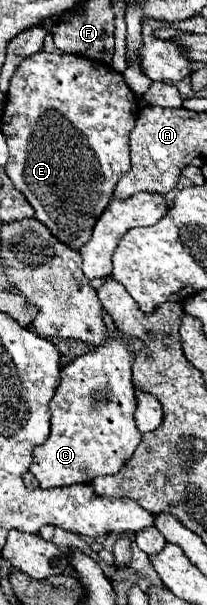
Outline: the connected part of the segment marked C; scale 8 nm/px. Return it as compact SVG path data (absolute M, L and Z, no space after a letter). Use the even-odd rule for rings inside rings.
M114 327L106 331L106 341L102 345L76 357L60 371L62 379L56 389L56 395L50 401L52 431L42 445L34 447L32 463L30 463L30 473L38 479L42 489L92 483L92 479L98 475L118 473L120 467L132 457L132 453L136 451L142 439L134 423L136 391L132 383L132 361L136 353L140 353L142 349L144 349L144 341L132 339L130 335L124 335L118 327Z

